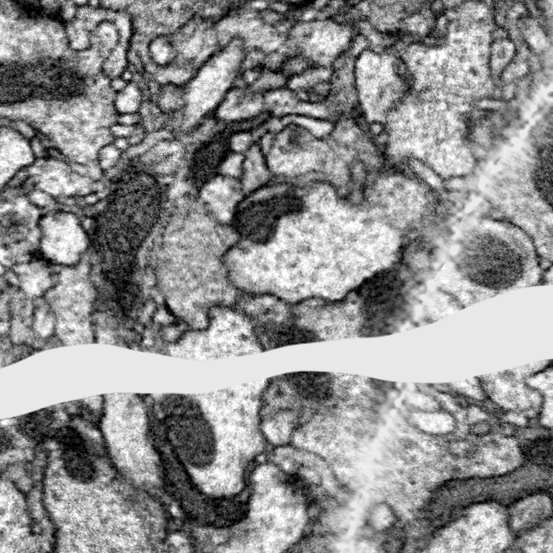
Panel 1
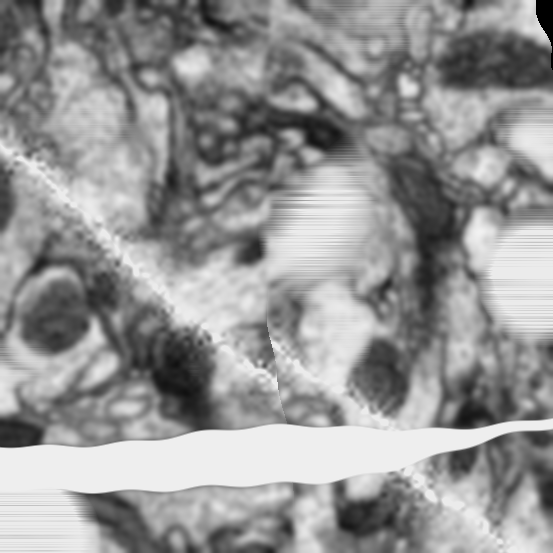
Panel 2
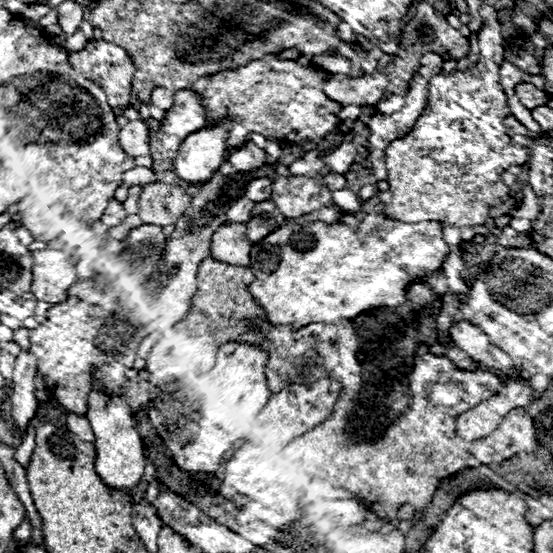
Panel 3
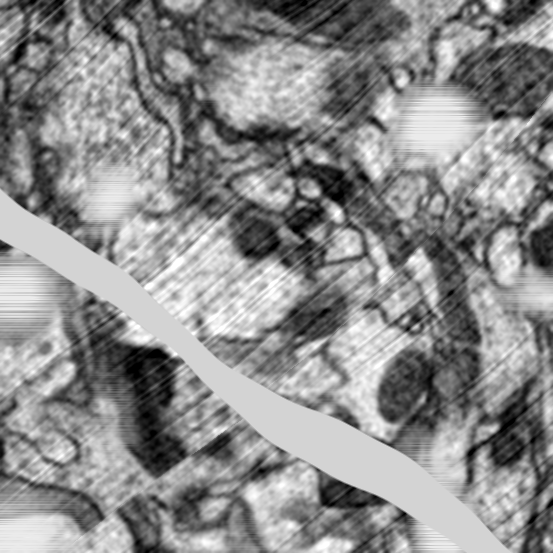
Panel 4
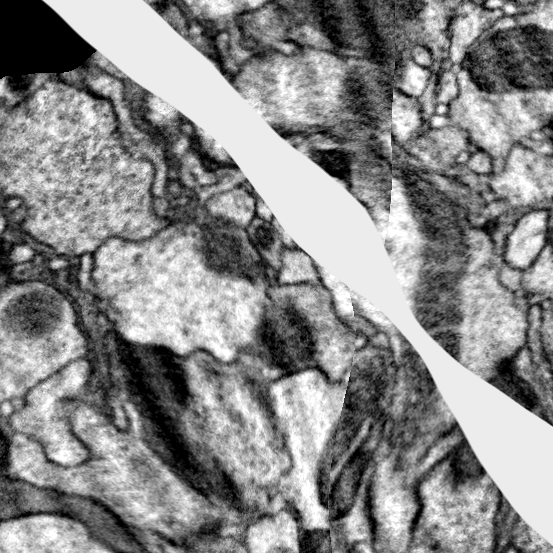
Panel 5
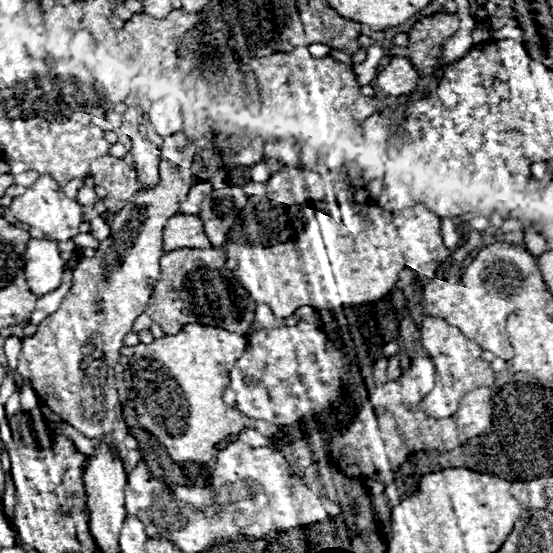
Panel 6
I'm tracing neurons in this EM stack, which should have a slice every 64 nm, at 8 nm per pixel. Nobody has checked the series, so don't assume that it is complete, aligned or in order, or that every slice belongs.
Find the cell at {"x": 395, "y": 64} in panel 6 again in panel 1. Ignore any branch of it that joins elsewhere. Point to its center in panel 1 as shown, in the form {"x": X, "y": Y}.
{"x": 323, "y": 42}

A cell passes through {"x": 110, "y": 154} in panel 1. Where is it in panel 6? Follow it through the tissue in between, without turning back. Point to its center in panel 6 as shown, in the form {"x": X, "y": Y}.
{"x": 86, "y": 198}

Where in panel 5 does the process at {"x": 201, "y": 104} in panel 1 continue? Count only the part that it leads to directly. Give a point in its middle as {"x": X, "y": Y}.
{"x": 402, "y": 112}

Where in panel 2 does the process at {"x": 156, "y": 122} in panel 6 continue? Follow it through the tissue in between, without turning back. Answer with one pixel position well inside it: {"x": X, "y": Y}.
{"x": 347, "y": 51}

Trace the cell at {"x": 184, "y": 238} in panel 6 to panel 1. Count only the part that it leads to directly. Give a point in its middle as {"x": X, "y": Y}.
{"x": 220, "y": 194}

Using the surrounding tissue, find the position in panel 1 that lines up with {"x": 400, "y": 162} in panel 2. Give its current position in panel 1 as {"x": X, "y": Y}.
{"x": 147, "y": 183}

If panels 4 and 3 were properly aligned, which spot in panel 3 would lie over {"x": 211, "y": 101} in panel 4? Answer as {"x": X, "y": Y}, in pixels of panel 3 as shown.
{"x": 342, "y": 117}

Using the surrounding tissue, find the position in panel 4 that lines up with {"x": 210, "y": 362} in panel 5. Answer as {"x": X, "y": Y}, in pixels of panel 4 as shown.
{"x": 221, "y": 346}

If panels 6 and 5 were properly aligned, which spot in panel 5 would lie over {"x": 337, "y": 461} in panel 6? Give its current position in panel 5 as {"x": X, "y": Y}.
{"x": 201, "y": 526}

